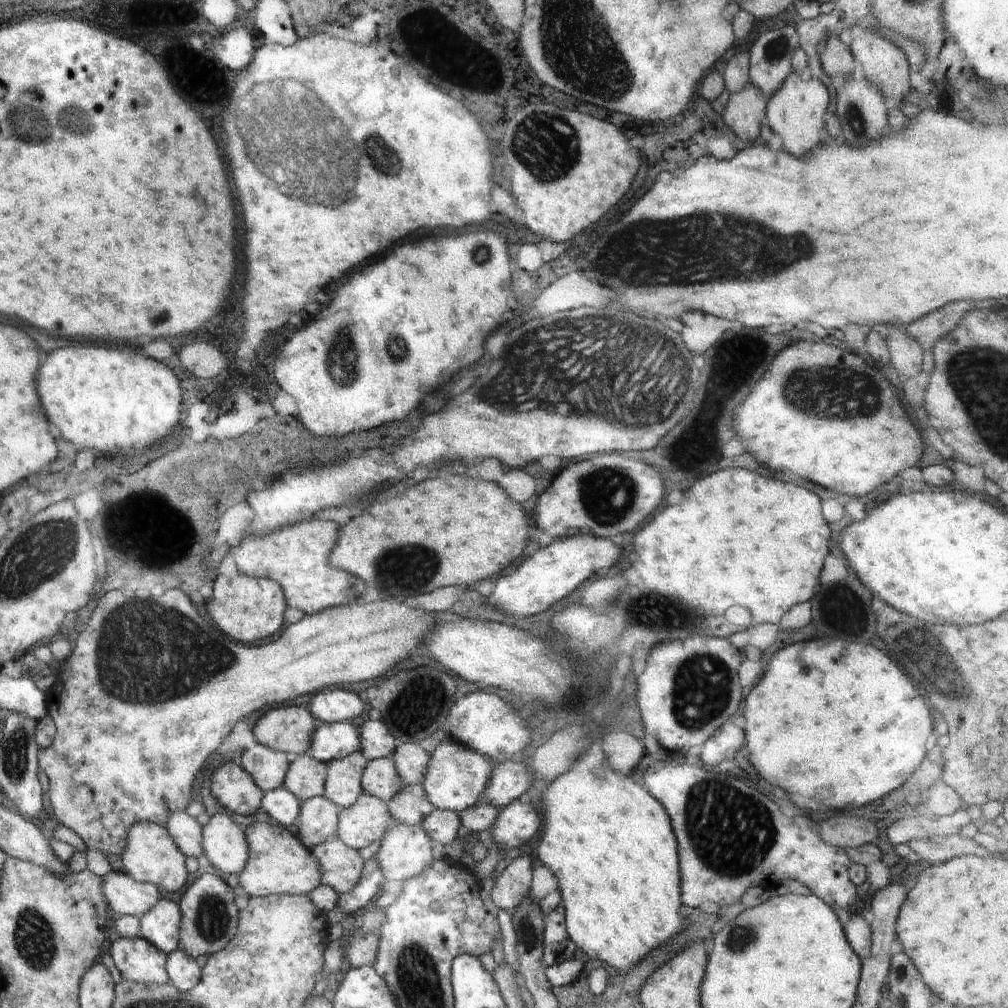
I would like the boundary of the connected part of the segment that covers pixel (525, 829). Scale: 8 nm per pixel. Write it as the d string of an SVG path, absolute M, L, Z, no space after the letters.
M515 800L500 809L491 828L491 835L498 848L514 852L516 846L538 838L543 817L536 806Z

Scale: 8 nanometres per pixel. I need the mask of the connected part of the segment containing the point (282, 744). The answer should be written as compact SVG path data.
M282 706L270 710L253 727L256 742L276 752L302 754L310 748L318 722L308 707Z

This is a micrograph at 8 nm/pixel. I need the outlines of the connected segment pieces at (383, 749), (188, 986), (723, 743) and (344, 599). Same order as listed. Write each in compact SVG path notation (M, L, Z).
M370 716L358 726L358 738L362 756L367 761L377 758L390 757L398 747L398 741L394 739L388 727L378 720L378 716Z
M177 948L167 955L165 969L169 980L182 992L192 990L200 982L201 968L196 963L196 959L184 950Z
M724 722L697 751L703 764L714 766L726 758L734 758L744 746L744 730L734 722Z
M304 520L304 522L296 522L294 526L284 526L282 530L276 530L268 536L245 536L240 543L231 548L230 552L234 558L234 562L238 570L242 574L254 577L264 577L275 580L284 588L286 594L286 602L288 606L300 608L302 612L320 612L328 606L342 606L342 604L352 604L356 602L356 598L362 594L364 590L364 582L358 580L356 576L344 572L344 570L336 570L328 564L328 556L338 540L338 532L340 526L336 522L324 522L324 520Z

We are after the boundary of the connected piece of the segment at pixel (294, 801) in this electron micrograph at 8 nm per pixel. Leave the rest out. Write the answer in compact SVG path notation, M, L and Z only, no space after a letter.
M280 787L264 793L261 808L278 824L290 826L294 824L301 812L301 802L286 788Z

